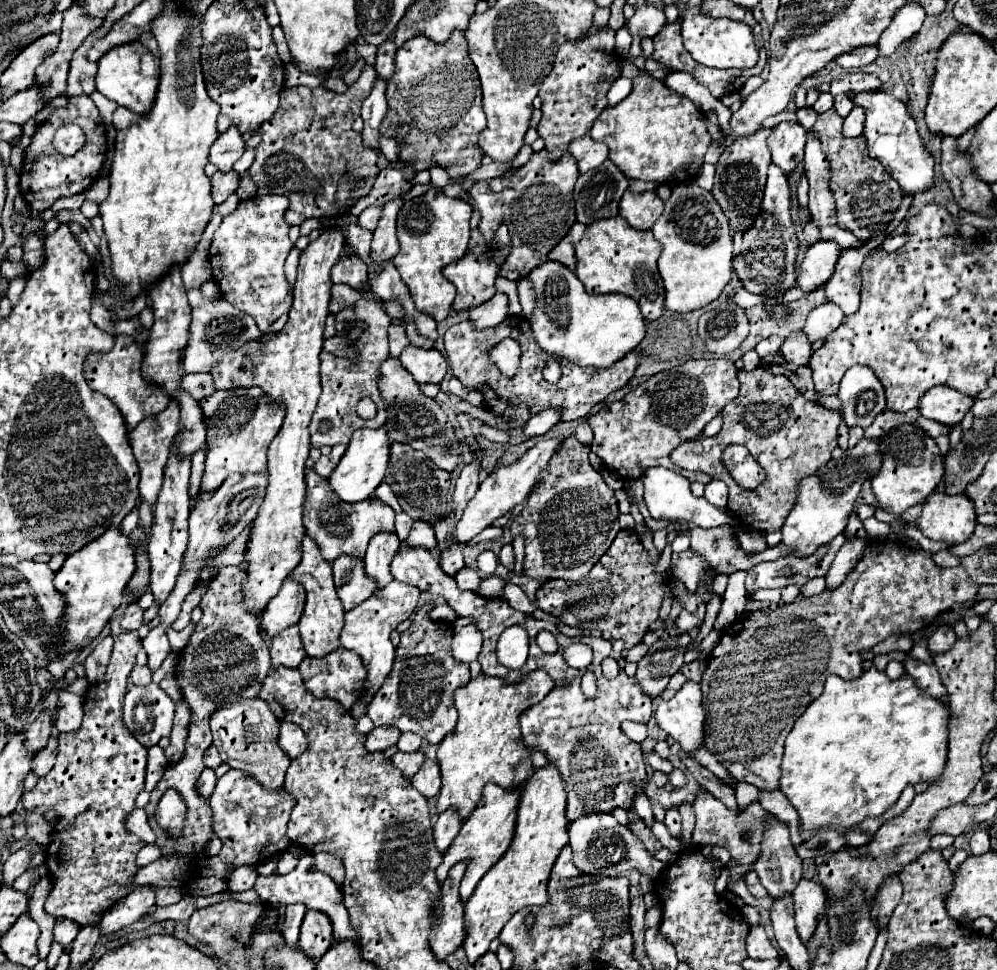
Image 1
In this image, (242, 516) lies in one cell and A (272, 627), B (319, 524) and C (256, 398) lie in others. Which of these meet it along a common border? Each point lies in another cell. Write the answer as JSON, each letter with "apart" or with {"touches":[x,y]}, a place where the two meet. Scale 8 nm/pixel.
{"A":"apart","B":"apart","C":{"touches":[234,473]}}

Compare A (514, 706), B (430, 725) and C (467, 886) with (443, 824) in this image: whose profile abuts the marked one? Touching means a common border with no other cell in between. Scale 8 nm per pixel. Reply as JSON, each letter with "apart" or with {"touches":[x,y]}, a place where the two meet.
{"A":{"touches":[455,810]},"B":"apart","C":{"touches":[455,837]}}

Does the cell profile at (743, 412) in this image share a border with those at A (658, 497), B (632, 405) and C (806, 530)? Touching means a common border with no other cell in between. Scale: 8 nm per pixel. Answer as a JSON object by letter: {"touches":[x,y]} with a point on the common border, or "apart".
{"A":{"touches":[732,513]},"B":{"touches":[677,445]},"C":{"touches":[796,488]}}

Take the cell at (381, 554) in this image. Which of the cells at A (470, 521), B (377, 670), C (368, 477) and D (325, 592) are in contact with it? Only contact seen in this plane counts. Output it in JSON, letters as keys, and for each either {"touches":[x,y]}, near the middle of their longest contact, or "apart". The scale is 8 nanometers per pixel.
{"A":"apart","B":{"touches":[385,585]},"C":"apart","D":"apart"}

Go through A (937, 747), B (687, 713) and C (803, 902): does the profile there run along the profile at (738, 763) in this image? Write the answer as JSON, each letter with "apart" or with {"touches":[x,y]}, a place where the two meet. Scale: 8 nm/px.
{"A":{"touches":[802,713]},"B":{"touches":[704,711]},"C":"apart"}

